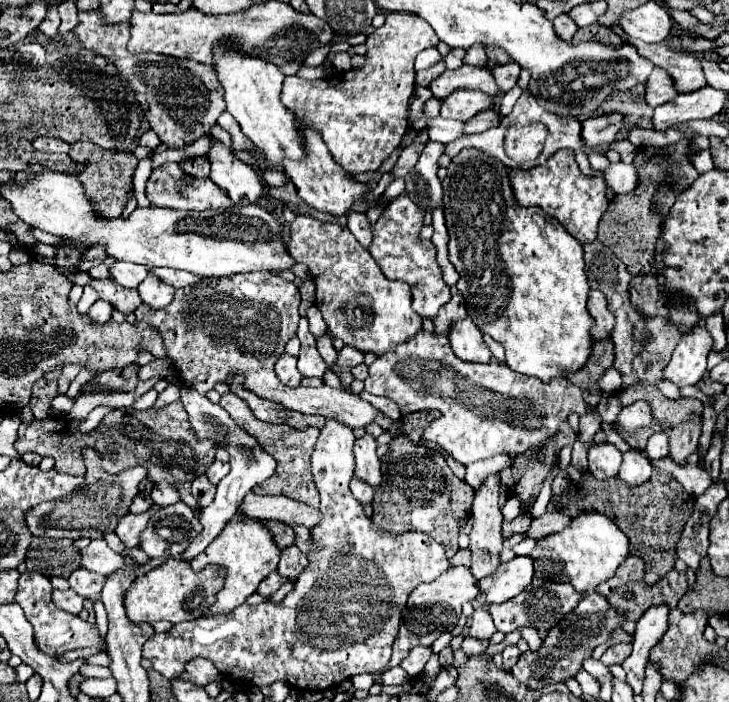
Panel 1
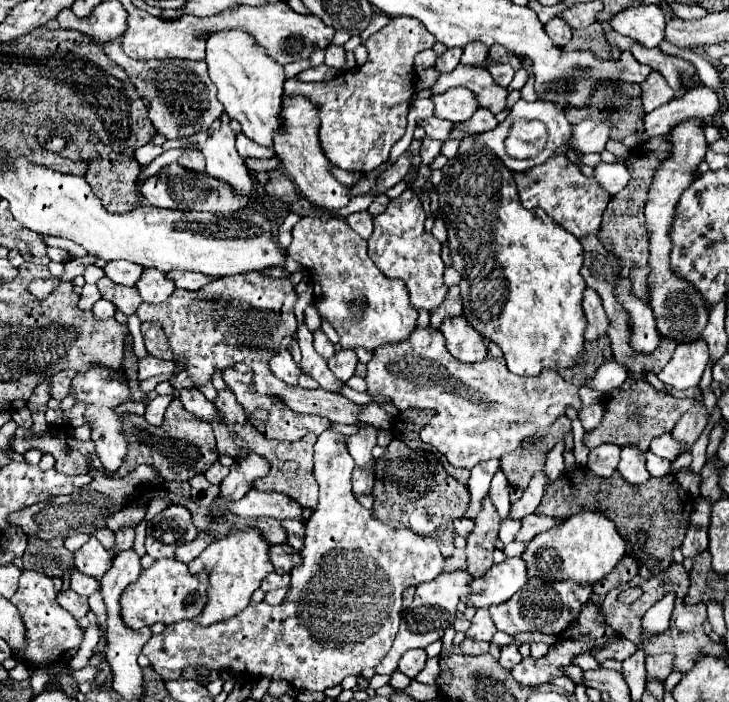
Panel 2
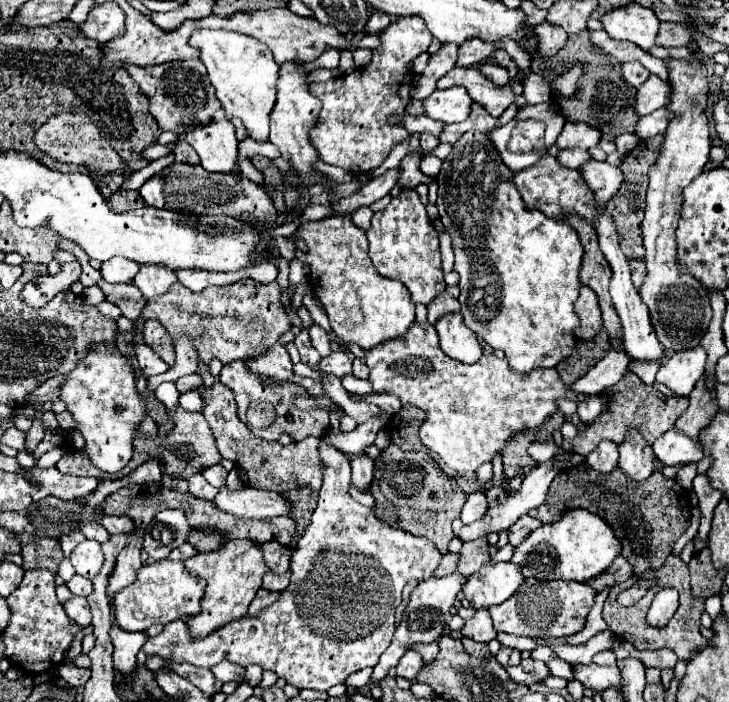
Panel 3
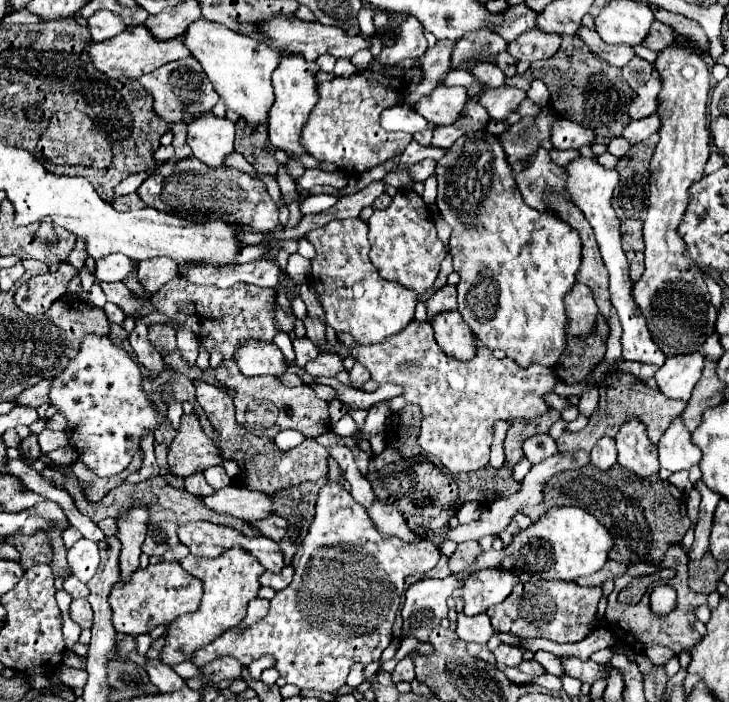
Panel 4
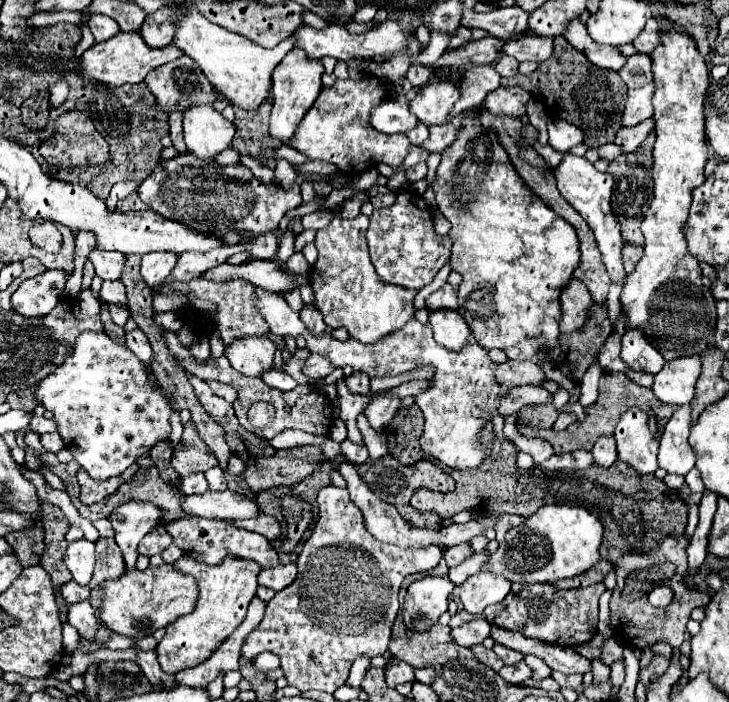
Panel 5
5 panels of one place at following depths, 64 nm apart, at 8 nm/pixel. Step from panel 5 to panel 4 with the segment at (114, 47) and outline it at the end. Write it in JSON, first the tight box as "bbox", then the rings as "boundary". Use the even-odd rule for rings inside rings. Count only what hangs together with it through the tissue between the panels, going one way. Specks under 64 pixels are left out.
{"bbox":[86,26,190,80],"boundary":[[[132,26],[132,28],[126,28],[122,34],[110,38],[110,40],[104,40],[98,44],[94,42],[94,44],[90,44],[90,48],[86,52],[90,54],[94,68],[98,72],[106,74],[108,78],[114,78],[114,80],[120,80],[120,78],[136,80],[142,74],[148,74],[148,72],[164,66],[166,62],[190,56],[190,52],[182,44],[182,36],[172,38],[168,42],[160,42],[160,40],[152,38],[144,26]]]}

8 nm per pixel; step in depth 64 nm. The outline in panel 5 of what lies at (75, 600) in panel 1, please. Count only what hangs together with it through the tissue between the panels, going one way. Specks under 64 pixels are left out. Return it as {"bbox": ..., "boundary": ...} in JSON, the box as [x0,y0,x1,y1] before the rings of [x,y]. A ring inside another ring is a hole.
{"bbox":[68,600,100,640],"boundary":[[[88,600],[70,606],[68,622],[70,622],[70,626],[74,626],[78,630],[78,636],[84,640],[92,640],[94,634],[98,632],[98,626],[100,626],[100,620],[96,618],[94,608],[90,606]]]}

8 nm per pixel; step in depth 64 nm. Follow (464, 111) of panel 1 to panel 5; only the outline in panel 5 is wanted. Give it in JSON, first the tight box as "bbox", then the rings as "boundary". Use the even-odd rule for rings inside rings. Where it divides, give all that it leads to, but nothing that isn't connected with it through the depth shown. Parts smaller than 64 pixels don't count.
{"bbox":[410,82,460,126],"boundary":[[[428,82],[420,88],[414,100],[410,100],[410,112],[426,126],[442,124],[460,98],[460,90],[452,82]]]}

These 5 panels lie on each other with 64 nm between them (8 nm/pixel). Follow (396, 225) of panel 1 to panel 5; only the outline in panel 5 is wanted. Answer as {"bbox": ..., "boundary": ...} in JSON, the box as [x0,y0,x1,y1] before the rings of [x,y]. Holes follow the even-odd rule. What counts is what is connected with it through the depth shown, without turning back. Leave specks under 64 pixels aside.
{"bbox":[366,190,452,290],"boundary":[[[408,190],[398,194],[394,206],[374,210],[374,214],[370,216],[366,238],[368,238],[370,258],[378,276],[384,282],[396,284],[402,288],[420,290],[426,284],[430,284],[432,278],[438,274],[438,270],[444,264],[448,264],[450,254],[452,254],[450,238],[434,232],[432,214],[424,198]]]}

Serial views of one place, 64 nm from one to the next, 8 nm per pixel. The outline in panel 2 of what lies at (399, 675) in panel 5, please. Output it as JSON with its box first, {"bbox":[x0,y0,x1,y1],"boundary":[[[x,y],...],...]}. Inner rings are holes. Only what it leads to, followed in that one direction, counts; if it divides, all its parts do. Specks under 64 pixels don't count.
{"bbox":[398,648,426,678],"boundary":[[[416,648],[416,650],[408,650],[400,658],[398,670],[402,674],[406,674],[408,678],[416,678],[416,674],[420,674],[424,670],[424,664],[426,664],[426,652],[422,648]]]}

